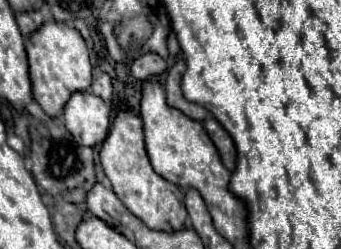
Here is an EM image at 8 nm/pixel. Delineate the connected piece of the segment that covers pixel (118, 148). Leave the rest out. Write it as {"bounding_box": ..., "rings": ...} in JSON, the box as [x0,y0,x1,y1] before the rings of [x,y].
{"bounding_box":[100,110,188,232],"rings":[[[120,110],[114,126],[108,134],[108,138],[102,144],[100,150],[100,162],[102,168],[110,180],[112,192],[122,200],[122,204],[136,216],[140,218],[150,230],[162,230],[162,232],[178,232],[186,228],[188,222],[188,212],[184,208],[184,198],[182,192],[176,184],[164,180],[158,176],[148,160],[146,148],[144,148],[144,130],[142,130],[142,120],[130,112],[130,110]]]}

